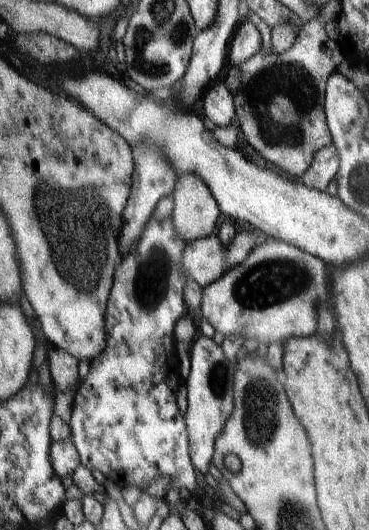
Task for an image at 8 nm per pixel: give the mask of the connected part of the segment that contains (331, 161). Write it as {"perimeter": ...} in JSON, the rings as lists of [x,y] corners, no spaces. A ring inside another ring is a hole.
{"perimeter":[[[333,145],[321,149],[313,159],[309,170],[300,178],[307,188],[325,192],[336,179],[340,164]]]}

